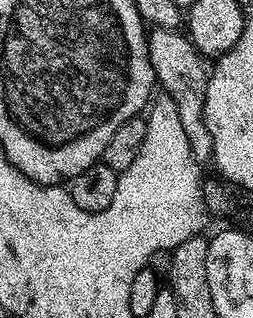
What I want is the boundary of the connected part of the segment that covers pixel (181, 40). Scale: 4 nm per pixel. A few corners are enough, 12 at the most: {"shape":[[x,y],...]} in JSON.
{"shape":[[150,28],[156,84],[198,161],[213,156],[206,62],[177,29]]}

